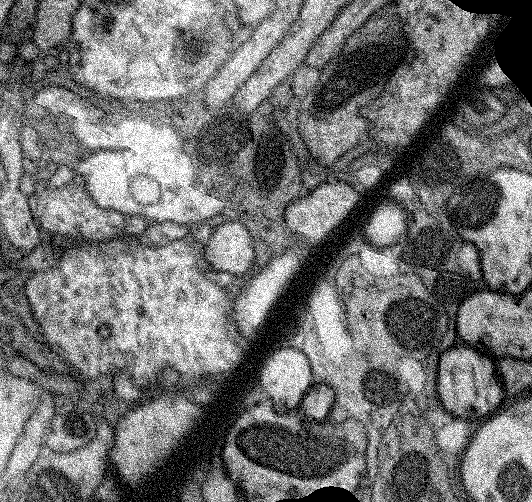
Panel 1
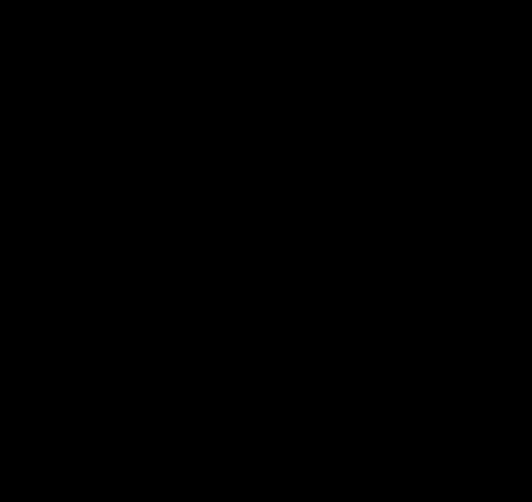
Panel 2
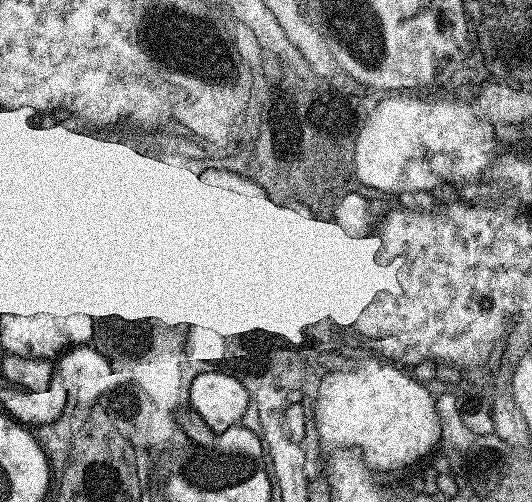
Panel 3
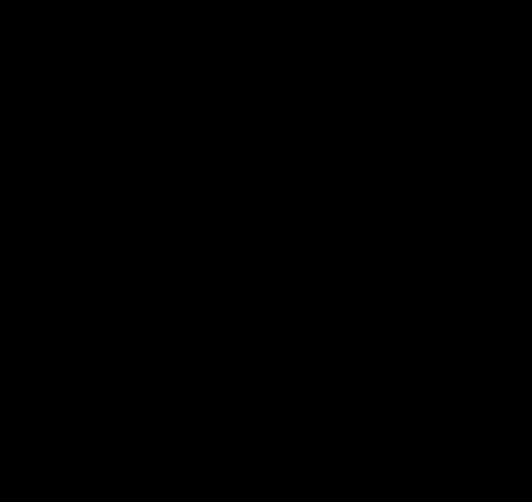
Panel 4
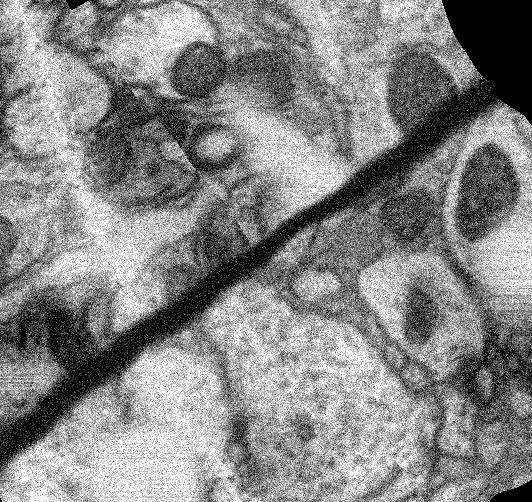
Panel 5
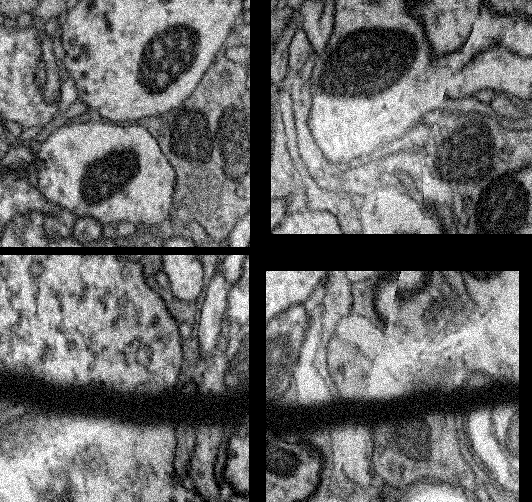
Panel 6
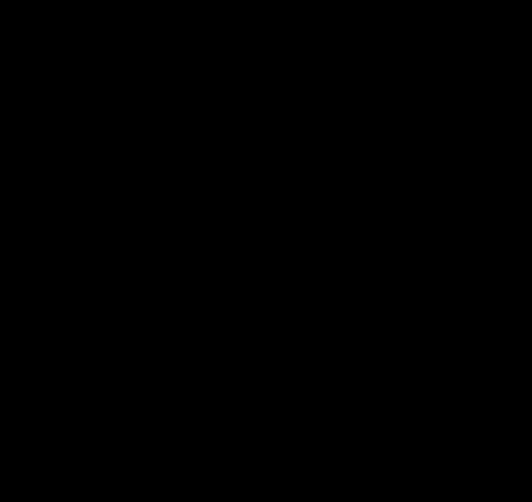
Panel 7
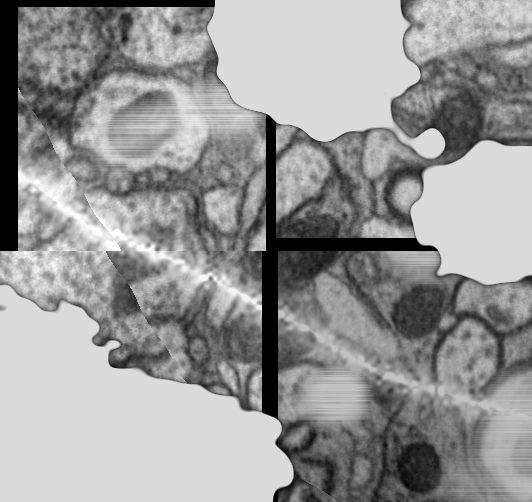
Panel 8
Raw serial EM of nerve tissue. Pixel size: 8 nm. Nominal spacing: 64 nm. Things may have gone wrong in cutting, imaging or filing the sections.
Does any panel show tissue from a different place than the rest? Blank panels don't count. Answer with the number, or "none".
none

